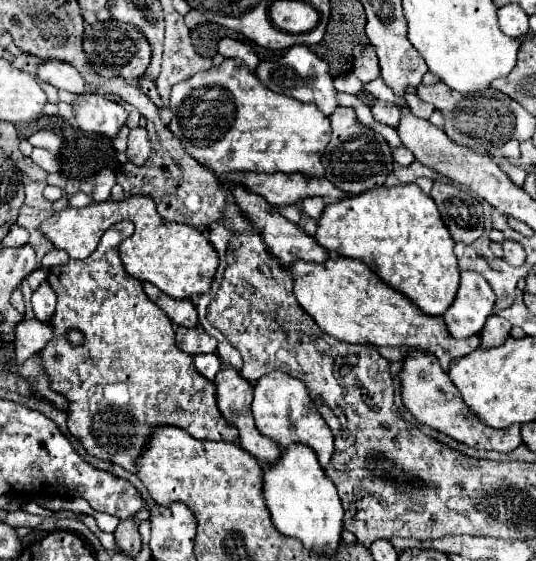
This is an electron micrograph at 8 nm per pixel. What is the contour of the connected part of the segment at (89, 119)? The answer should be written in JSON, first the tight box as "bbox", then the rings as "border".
{"bbox":[73,91,127,137],"border":[[[85,91],[75,101],[73,115],[79,129],[87,133],[101,133],[107,137],[115,137],[119,127],[127,121],[127,113],[119,103],[91,91]]]}

